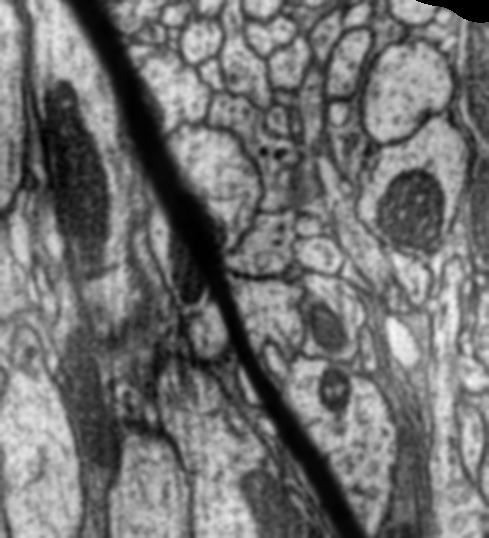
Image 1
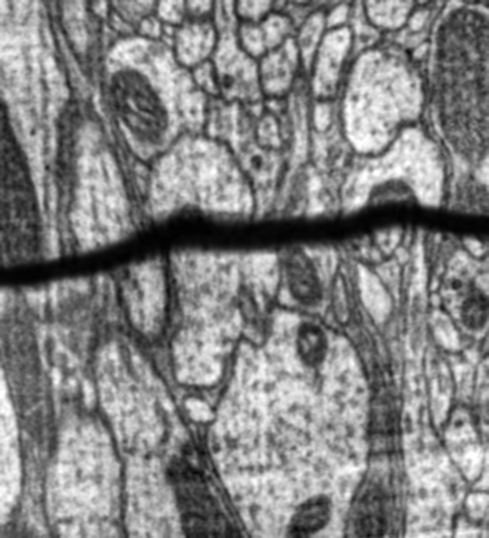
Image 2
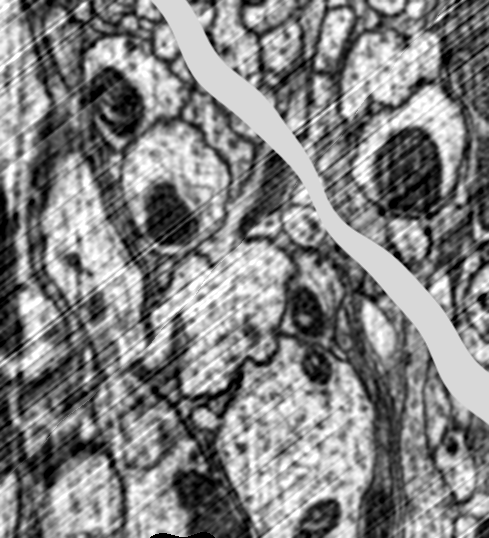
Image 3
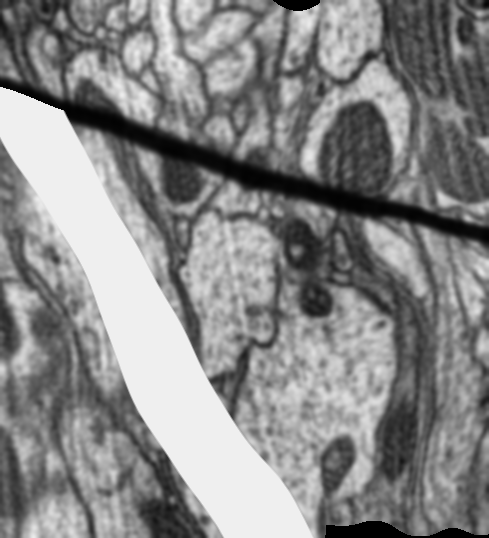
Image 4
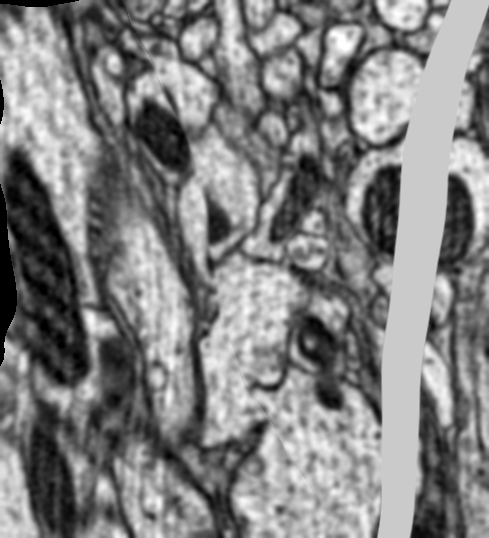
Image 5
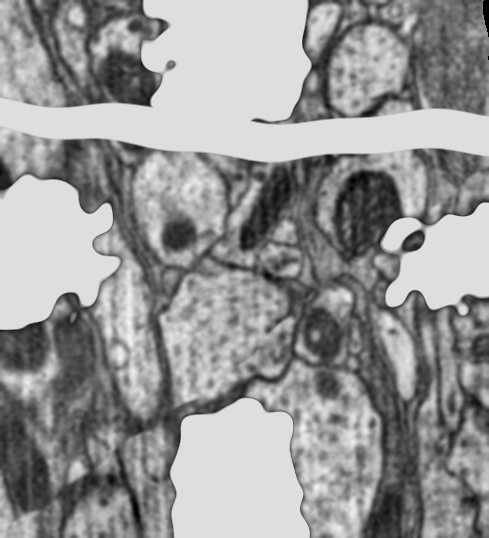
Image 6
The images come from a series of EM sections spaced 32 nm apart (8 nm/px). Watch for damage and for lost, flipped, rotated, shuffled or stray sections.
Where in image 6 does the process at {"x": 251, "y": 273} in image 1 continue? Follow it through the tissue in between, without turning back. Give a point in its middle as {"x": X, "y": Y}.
{"x": 272, "y": 192}

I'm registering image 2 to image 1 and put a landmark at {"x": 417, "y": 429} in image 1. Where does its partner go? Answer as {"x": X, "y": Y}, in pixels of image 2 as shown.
{"x": 389, "y": 386}

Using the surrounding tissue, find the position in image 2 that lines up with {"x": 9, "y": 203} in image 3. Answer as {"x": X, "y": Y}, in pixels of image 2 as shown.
{"x": 39, "y": 196}

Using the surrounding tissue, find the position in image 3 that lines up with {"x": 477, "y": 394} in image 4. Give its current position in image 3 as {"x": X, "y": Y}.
{"x": 440, "y": 497}

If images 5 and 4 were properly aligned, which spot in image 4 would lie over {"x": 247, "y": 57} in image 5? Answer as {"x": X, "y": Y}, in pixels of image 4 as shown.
{"x": 186, "y": 69}

